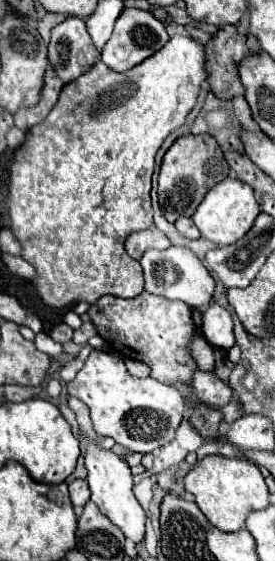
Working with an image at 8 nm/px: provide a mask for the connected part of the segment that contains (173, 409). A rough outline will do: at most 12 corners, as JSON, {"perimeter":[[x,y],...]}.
{"perimeter":[[91,351],[67,391],[93,429],[135,453],[175,437],[173,387]]}

